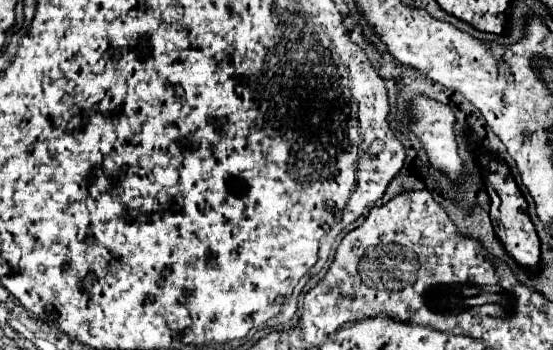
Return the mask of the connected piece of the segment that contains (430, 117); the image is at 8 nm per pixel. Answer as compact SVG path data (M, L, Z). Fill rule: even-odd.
M417 96L413 100L409 116L415 118L415 122L409 126L409 130L421 140L423 148L427 150L431 166L443 170L451 180L457 180L457 176L463 172L463 160L457 154L457 142L455 142L455 130L453 130L453 126L455 126L453 108L445 106L445 104L439 104L435 100L431 100L431 98Z

